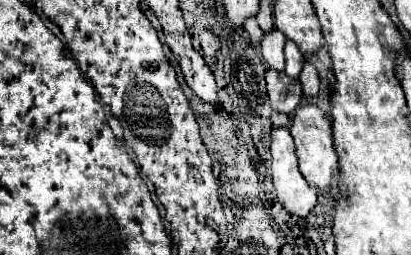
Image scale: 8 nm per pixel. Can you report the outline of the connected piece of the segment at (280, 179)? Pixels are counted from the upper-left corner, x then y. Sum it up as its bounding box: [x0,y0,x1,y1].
[271,128,317,218]

